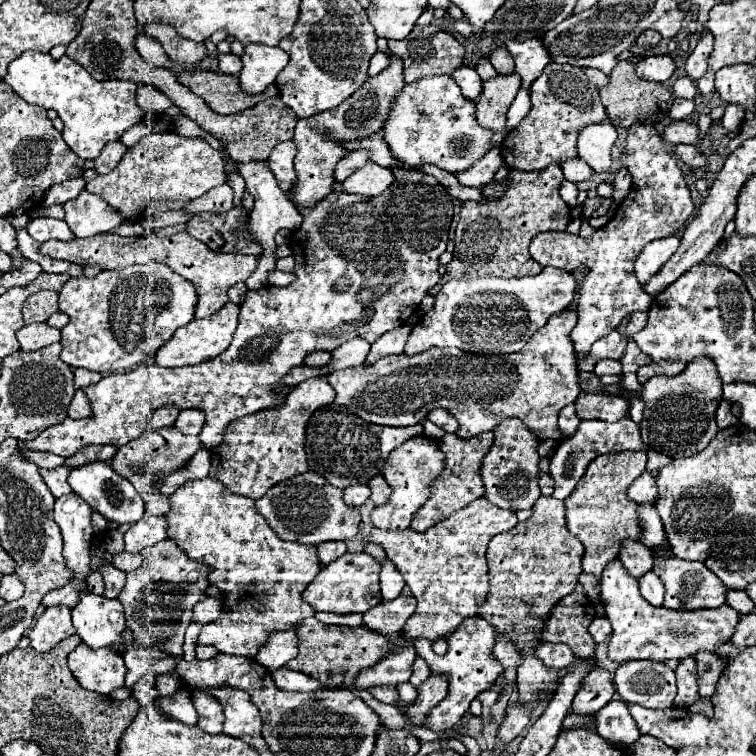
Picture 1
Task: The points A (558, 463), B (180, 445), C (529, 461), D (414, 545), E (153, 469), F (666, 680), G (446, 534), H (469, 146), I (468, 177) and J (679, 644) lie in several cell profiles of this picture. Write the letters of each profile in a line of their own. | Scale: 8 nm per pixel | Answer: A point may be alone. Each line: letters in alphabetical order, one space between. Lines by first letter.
A
B E
C
D G
F
H
I
J

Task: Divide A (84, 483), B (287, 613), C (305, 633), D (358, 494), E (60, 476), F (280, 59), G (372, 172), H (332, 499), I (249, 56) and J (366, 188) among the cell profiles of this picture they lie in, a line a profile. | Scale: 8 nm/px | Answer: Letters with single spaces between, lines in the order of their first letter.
A
B
C
D
E
F I
G J
H

